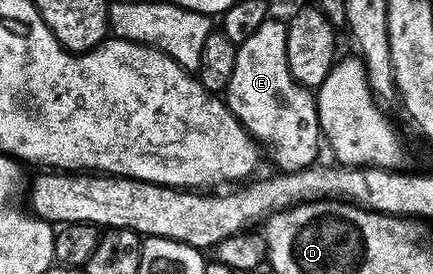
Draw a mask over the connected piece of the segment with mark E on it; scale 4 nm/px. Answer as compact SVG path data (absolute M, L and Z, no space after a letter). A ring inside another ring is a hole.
M269 17L251 37L242 41L236 48L236 60L234 61L234 74L230 77L230 85L226 92L228 108L234 113L234 117L248 130L249 135L257 140L266 142L272 146L272 159L280 166L284 173L295 173L311 168L316 159L316 154L322 147L322 132L320 130L320 115L316 111L316 96L307 87L296 83L288 68L286 61L286 33L287 22L279 23L276 17Z

